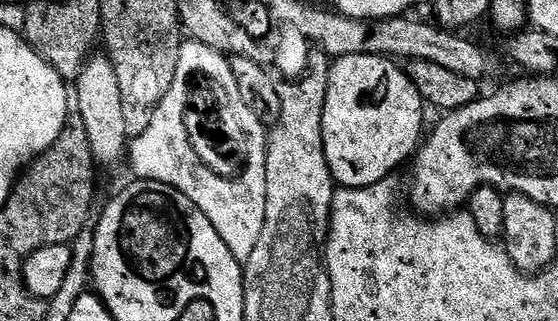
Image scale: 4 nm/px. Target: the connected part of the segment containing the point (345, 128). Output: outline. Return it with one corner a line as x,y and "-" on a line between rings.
374,55
335,58
328,70
328,90
322,111
322,143
333,182
346,189
365,189
377,185
379,181
389,180
393,176
392,172
404,160
407,162
421,144
424,109
426,110
424,98
414,87
407,72
395,60

